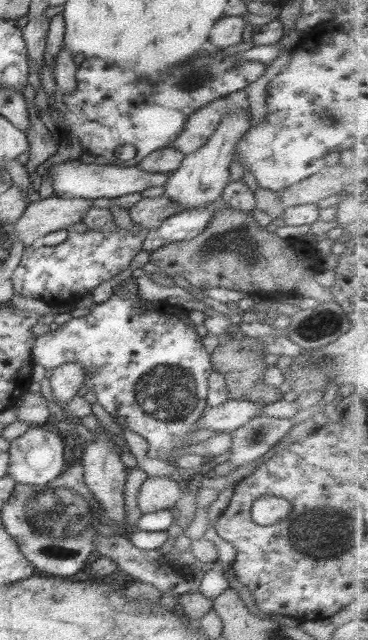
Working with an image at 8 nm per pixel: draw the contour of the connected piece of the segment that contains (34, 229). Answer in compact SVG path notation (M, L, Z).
M54 194L28 204L24 214L16 221L17 238L26 247L38 244L44 235L52 231L82 222L84 215L93 208L93 201L94 199L66 198Z

